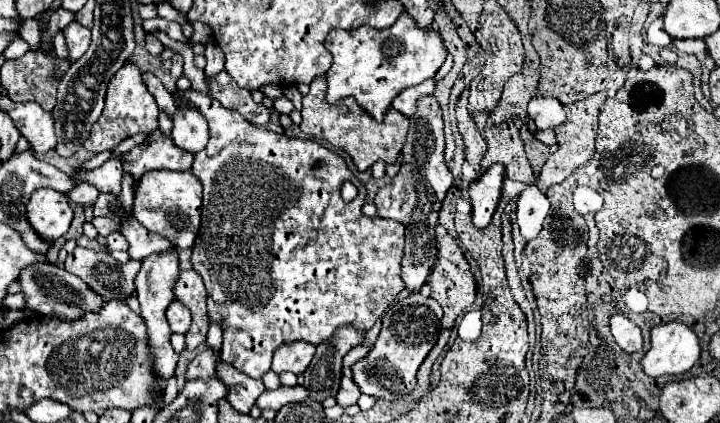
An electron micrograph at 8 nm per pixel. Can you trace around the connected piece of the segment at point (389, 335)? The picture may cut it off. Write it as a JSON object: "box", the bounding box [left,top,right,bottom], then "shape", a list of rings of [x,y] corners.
{"box":[352,292,442,402],"shape":[[[420,292],[394,300],[382,318],[382,330],[374,344],[374,350],[352,364],[352,380],[362,394],[396,402],[408,396],[416,384],[416,372],[440,334],[442,306],[434,298],[426,298]]]}

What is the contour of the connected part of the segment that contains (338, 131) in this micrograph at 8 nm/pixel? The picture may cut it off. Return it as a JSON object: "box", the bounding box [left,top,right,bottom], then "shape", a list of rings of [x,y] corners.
{"box":[300,78,408,170],"shape":[[[316,78],[310,84],[310,94],[302,98],[302,122],[300,122],[300,130],[308,136],[316,136],[326,140],[328,144],[342,148],[344,152],[348,152],[356,164],[358,170],[370,170],[374,162],[382,160],[386,164],[394,164],[400,156],[400,150],[406,142],[406,134],[408,134],[408,118],[400,112],[396,112],[394,108],[388,110],[388,116],[384,122],[376,122],[368,112],[364,112],[354,98],[346,97],[336,102],[336,104],[328,104],[324,98],[324,78]]]}

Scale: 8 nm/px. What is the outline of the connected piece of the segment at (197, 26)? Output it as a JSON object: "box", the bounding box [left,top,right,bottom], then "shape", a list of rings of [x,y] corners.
{"box":[188,21,213,46],"shape":[[[196,21],[192,23],[194,33],[189,38],[188,46],[194,46],[194,44],[206,44],[207,42],[211,41],[213,39],[212,37],[212,31],[210,27],[202,22]]]}

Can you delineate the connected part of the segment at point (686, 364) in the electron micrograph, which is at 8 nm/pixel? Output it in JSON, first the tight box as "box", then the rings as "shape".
{"box":[640,322,700,376],"shape":[[[682,322],[658,324],[650,330],[650,350],[640,360],[646,376],[686,374],[700,358],[698,336]]]}

